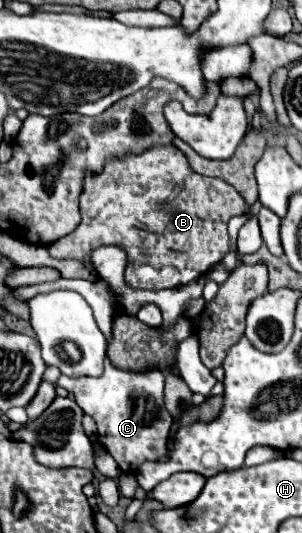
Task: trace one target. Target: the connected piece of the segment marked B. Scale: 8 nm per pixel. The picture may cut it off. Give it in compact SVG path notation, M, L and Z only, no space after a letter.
M165 144L151 146L141 154L109 158L99 174L87 172L83 192L79 196L79 210L81 224L71 234L47 246L51 256L73 258L89 266L87 256L91 250L107 244L119 244L127 250L129 256L125 272L129 286L141 290L163 290L193 282L221 262L229 250L227 222L237 214L245 214L247 204L231 184L193 172L183 152L173 144Z

